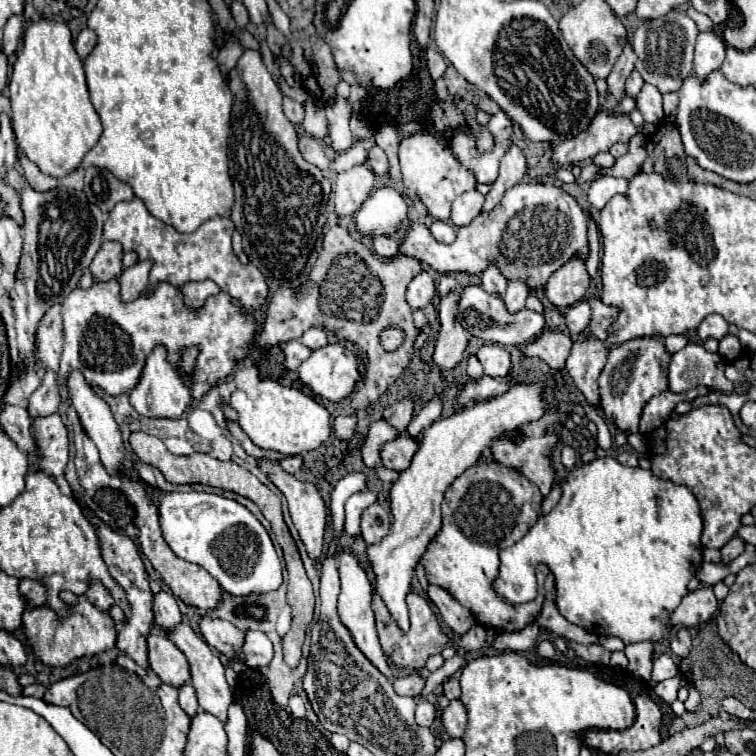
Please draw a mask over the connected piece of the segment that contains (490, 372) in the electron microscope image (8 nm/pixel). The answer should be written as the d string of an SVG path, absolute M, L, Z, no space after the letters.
M498 344L482 346L476 352L476 358L480 360L486 376L504 378L510 372L510 354L502 346L498 346Z

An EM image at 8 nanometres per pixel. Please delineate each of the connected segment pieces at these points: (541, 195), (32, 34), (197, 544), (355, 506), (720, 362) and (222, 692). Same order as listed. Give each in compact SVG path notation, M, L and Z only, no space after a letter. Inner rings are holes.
M516 184L504 192L500 204L490 212L480 212L470 226L458 228L458 238L452 244L440 244L430 236L424 224L406 228L400 244L402 254L426 262L440 274L466 272L480 276L490 264L498 266L500 274L512 282L524 282L530 292L544 290L548 278L572 258L588 260L588 220L580 204L554 184Z
M44 18L26 28L24 46L8 86L12 128L26 158L52 178L64 178L74 172L84 154L98 142L102 122L90 102L82 60L74 50L66 22Z
M150 488L160 504L160 526L166 544L188 562L206 568L234 596L264 594L282 584L282 566L276 548L258 518L236 500L206 492L162 492Z
M370 490L358 492L358 494L348 498L348 502L346 502L346 524L344 524L344 530L348 536L360 538L360 534L362 534L360 532L360 516L362 516L364 508L368 508L374 502L376 502L376 494Z
M688 344L680 352L672 354L668 366L668 390L674 394L692 390L696 386L708 386L722 394L746 394L748 382L732 382L724 376L726 360L720 354L710 354L702 344Z
M182 624L178 626L178 630L174 630L174 634L170 634L170 640L180 648L180 652L188 658L188 664L190 664L190 674L192 674L192 686L198 694L198 704L204 712L216 716L218 720L226 722L228 720L228 708L230 704L234 702L234 692L230 688L230 684L226 682L224 678L224 666L222 662L218 660L218 656L210 650L210 646L194 634L194 630L188 626L188 624Z

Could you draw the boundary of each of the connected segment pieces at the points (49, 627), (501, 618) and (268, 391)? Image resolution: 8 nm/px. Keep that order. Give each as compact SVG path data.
M62 594L62 598L66 598L66 602L74 606L74 614L70 618L64 618L64 620L54 618L54 612L48 606L40 606L40 608L30 606L26 608L22 618L24 634L30 640L32 650L36 658L42 660L42 664L64 668L76 658L94 656L116 646L116 628L110 614L102 614L100 610L96 610L96 606L92 606L86 596L74 598L74 594Z
M478 462L470 468L466 468L444 492L444 500L442 500L442 528L440 532L428 542L424 554L420 556L418 564L424 566L426 570L426 578L430 584L440 586L444 590L448 590L464 608L468 608L472 612L472 616L476 618L478 624L482 624L488 630L494 632L518 632L524 626L532 624L536 620L536 616L542 610L542 604L545 600L544 580L549 574L549 569L544 564L536 567L535 574L537 584L540 586L540 592L534 600L530 600L530 604L504 604L502 598L498 598L496 590L492 588L492 582L498 576L498 568L500 568L500 550L514 546L518 540L524 538L524 534L534 526L534 522L540 516L540 504L542 504L542 494L538 490L538 486L534 486L524 474L520 474L518 470L506 468L498 462Z
M262 380L260 396L254 400L248 398L242 390L234 392L230 406L240 416L240 428L256 446L264 450L276 450L286 456L294 456L318 448L330 436L328 410L300 388L286 388L274 380Z

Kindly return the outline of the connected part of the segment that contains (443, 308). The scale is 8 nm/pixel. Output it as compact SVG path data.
M456 286L446 298L440 300L440 306L438 306L442 330L436 338L436 348L434 348L432 360L440 368L440 372L454 370L456 364L460 364L464 354L466 354L468 340L464 336L462 326L458 326L458 322L456 322L458 294L460 292L462 292L462 286Z

